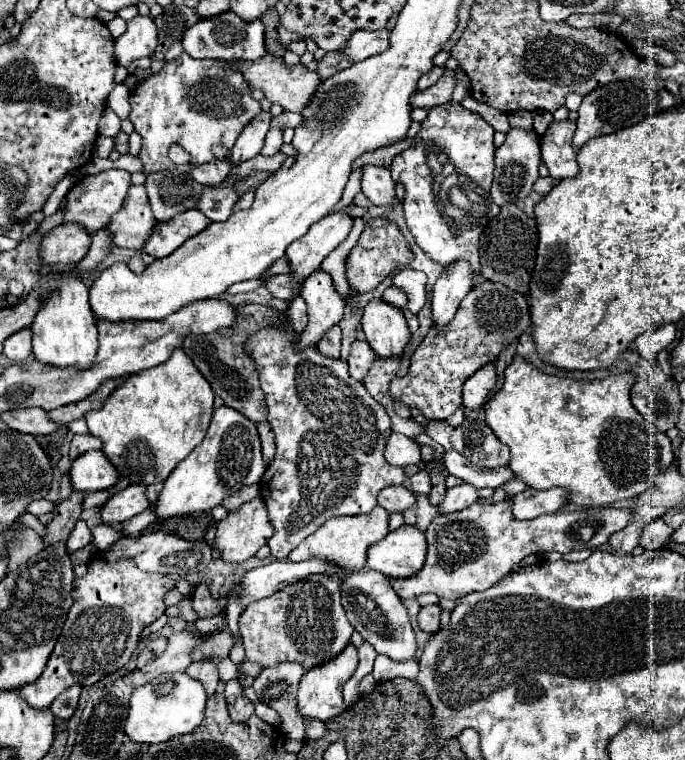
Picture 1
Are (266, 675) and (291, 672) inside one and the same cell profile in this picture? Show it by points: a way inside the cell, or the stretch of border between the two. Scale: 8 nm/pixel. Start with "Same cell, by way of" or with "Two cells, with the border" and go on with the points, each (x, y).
Same cell, by way of (278, 675)

